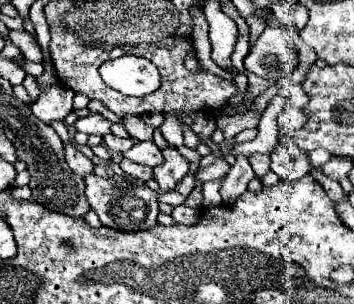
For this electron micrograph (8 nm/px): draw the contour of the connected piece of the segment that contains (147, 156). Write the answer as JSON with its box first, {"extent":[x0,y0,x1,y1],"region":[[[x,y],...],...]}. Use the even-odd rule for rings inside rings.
{"extent":[121,142,163,168],"region":[[[135,142],[133,148],[127,150],[127,152],[121,152],[121,156],[131,160],[131,162],[145,164],[145,166],[151,166],[151,168],[155,168],[157,164],[163,162],[161,150],[155,146],[155,142]]]}

